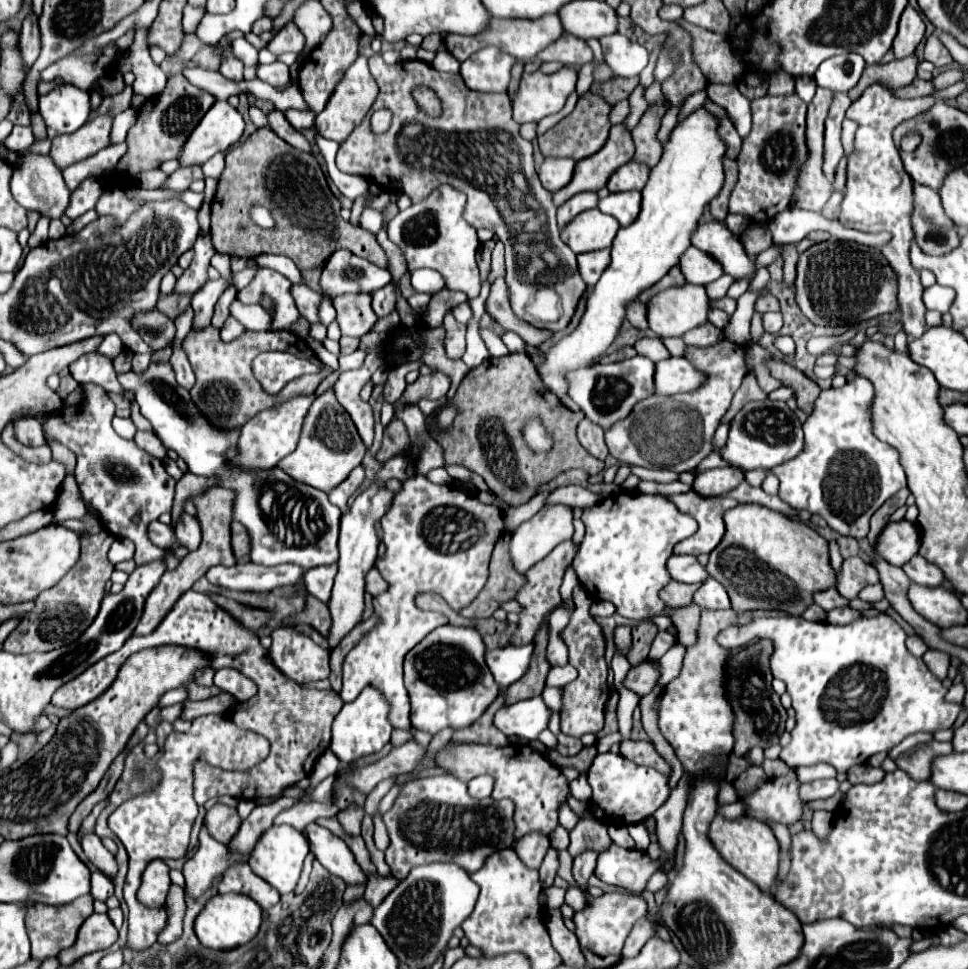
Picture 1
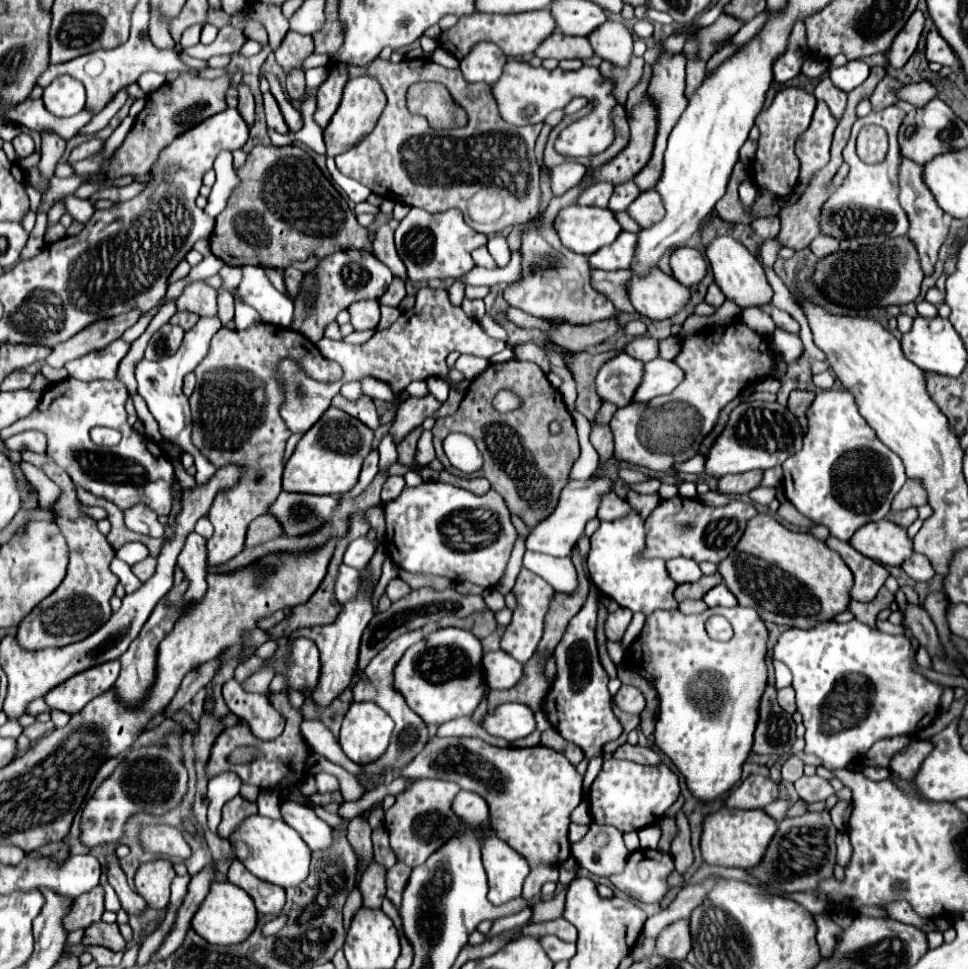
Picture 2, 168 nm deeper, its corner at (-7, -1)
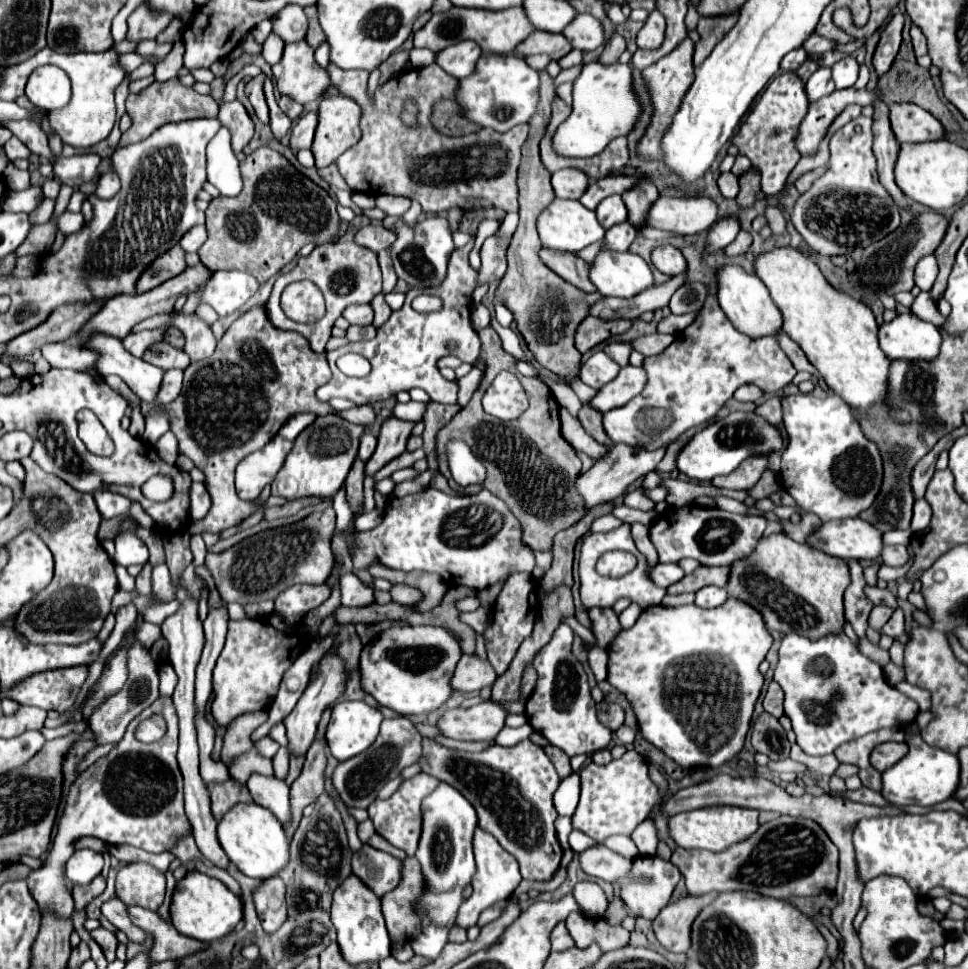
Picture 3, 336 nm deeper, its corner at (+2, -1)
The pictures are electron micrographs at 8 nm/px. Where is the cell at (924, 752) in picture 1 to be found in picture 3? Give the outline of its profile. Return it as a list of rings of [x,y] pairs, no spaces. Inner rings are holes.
[[[880,743],[870,753],[870,765],[880,773],[898,763],[908,753],[906,743]]]

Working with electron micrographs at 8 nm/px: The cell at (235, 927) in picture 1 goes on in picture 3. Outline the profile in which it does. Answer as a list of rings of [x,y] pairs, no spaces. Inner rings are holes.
[[[188,871],[186,877],[176,883],[170,903],[170,921],[182,935],[210,943],[228,935],[236,923],[242,921],[242,903],[222,881],[200,871]]]

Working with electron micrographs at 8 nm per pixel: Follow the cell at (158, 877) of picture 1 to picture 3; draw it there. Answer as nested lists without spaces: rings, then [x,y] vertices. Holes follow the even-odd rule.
[[[148,863],[122,865],[116,877],[116,897],[126,905],[140,905],[156,911],[164,901],[164,873]]]

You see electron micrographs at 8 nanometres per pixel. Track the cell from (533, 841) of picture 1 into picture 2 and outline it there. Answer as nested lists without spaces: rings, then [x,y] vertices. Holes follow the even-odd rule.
[[[541,863],[537,867],[531,867],[525,885],[523,885],[523,897],[531,899],[533,895],[537,895],[541,891],[541,885],[547,881],[557,881],[559,879],[559,869],[549,865],[549,863]]]

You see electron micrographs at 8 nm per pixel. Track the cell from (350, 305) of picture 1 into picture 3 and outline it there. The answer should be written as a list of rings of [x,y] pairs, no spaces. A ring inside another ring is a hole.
[[[350,305],[342,315],[352,325],[370,325],[374,311],[372,311],[370,305]]]

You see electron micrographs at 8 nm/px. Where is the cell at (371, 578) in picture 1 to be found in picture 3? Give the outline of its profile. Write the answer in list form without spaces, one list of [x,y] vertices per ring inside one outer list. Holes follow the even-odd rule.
[[[394,585],[390,589],[390,595],[392,595],[392,601],[400,605],[412,607],[412,603],[420,603],[420,591],[416,591],[416,587],[410,587],[410,585]]]

